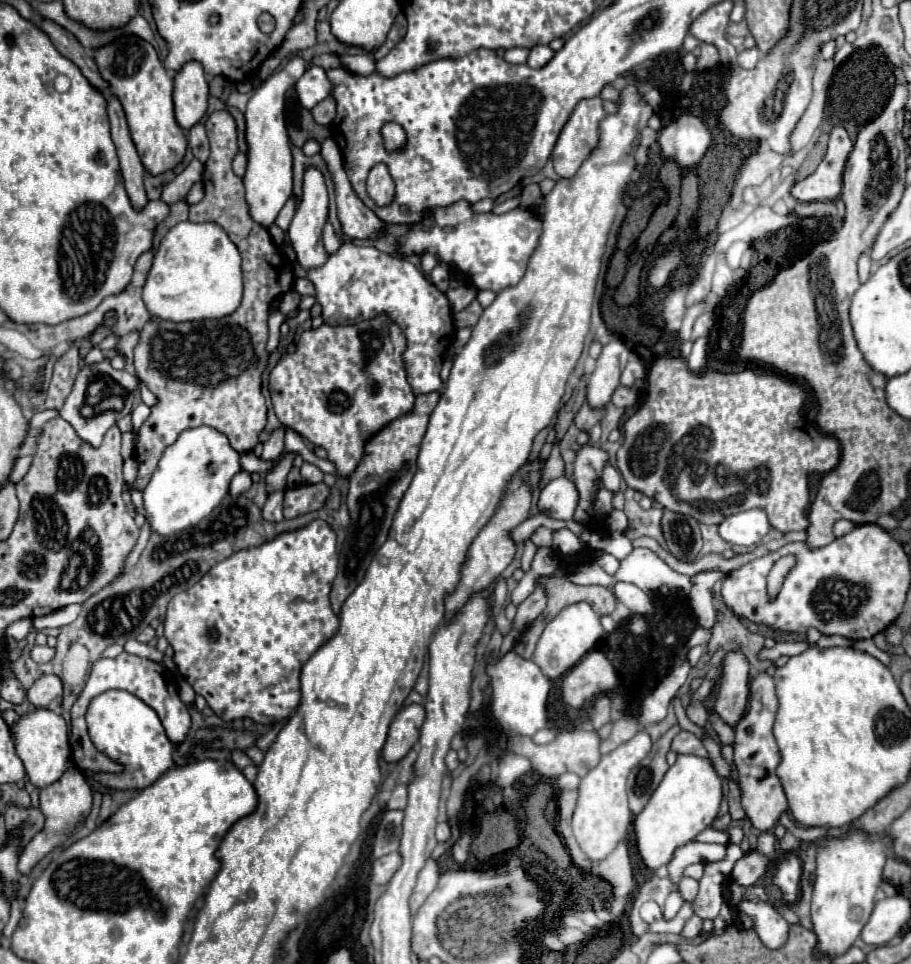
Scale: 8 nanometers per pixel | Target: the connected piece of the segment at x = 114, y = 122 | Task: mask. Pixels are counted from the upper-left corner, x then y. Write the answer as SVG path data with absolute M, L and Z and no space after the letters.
M107 94L109 100L109 120L111 120L111 136L113 142L117 146L119 152L119 162L121 162L121 174L125 180L125 190L133 202L135 208L143 208L147 202L147 194L143 188L143 164L141 158L135 150L135 144L129 136L129 128L127 128L127 120L123 114L121 104L117 102L115 96Z

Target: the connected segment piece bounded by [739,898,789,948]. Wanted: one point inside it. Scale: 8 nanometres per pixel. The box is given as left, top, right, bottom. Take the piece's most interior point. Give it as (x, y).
(772, 928)

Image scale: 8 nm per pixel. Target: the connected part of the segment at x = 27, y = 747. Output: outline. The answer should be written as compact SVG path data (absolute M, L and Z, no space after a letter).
M35 708L33 712L19 716L11 726L11 732L15 740L15 752L23 760L31 784L35 784L37 788L45 788L51 782L57 782L61 774L73 766L67 724L59 714L47 708Z

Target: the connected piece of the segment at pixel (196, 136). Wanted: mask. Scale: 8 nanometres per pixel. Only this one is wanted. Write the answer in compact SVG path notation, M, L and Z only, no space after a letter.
M195 124L189 130L189 146L193 150L193 156L201 162L205 162L209 158L209 142L206 134L206 129L203 124Z

